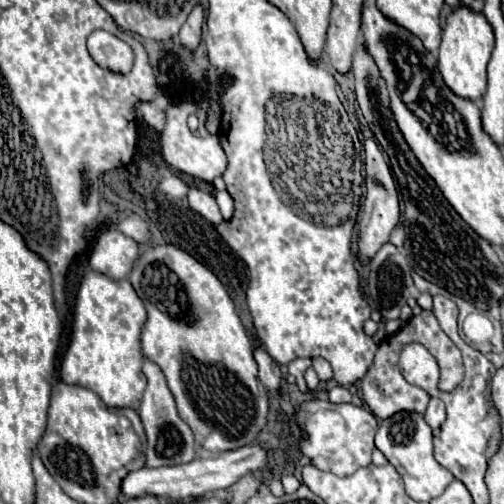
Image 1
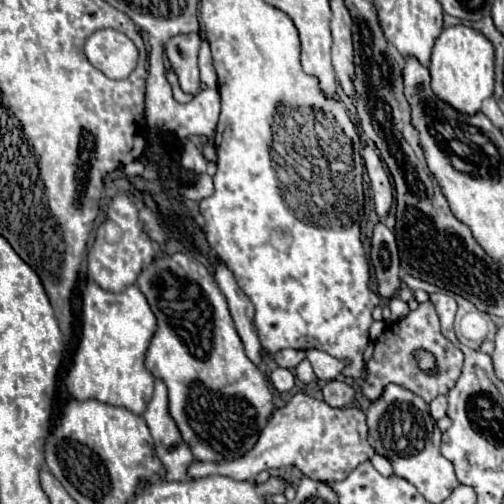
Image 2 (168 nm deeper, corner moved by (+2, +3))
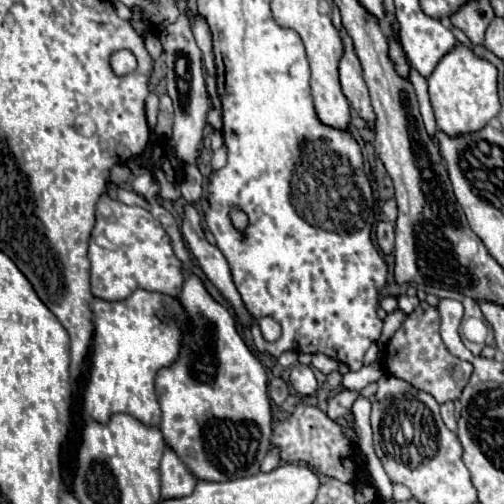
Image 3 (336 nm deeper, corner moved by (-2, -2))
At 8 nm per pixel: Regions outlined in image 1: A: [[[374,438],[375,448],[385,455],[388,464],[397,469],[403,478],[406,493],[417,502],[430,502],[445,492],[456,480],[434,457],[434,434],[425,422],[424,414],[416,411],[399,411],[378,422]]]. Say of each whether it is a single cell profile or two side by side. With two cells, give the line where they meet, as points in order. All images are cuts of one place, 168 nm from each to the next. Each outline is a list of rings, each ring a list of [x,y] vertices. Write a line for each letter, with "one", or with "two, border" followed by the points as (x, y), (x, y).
A: one

